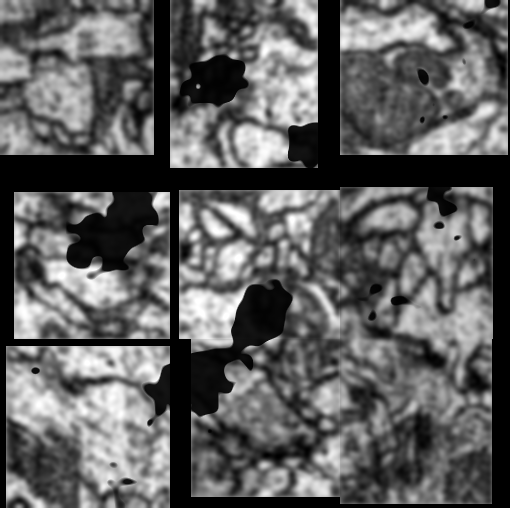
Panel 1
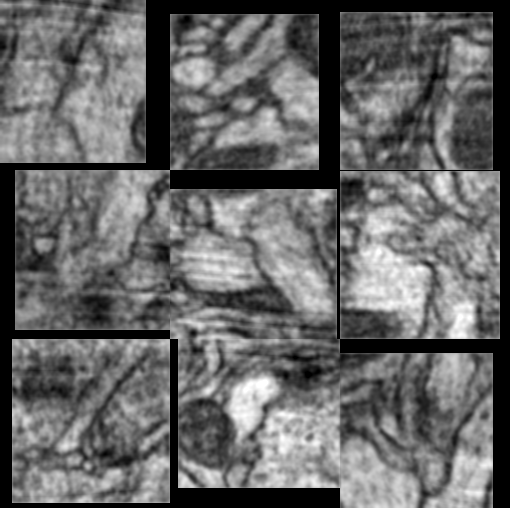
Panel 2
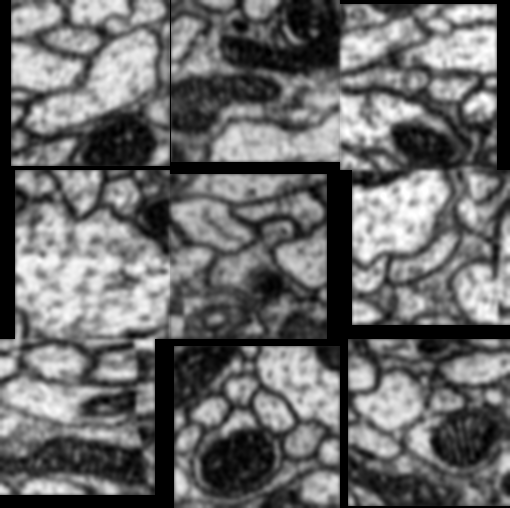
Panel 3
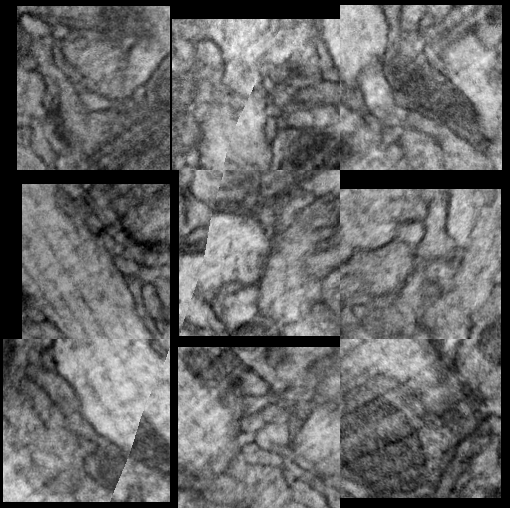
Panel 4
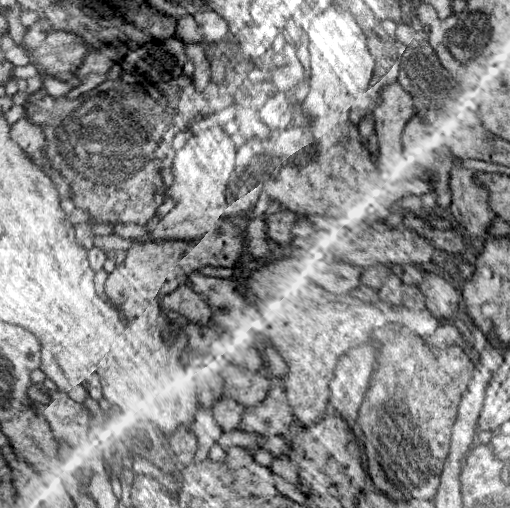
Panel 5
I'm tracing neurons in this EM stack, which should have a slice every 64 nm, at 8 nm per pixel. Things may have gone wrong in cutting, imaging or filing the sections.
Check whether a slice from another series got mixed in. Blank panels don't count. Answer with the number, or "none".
3

